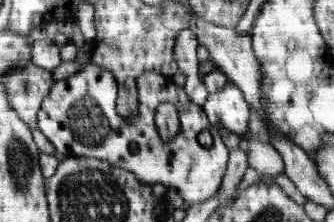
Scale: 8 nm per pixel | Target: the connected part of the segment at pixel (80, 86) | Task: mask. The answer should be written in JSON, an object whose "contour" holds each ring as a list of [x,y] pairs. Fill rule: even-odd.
{"contour":[[[92,60],[81,64],[82,70],[75,75],[54,81],[36,114],[38,129],[53,143],[56,151],[67,156],[94,157],[134,173],[144,184],[176,189],[184,199],[184,204],[189,206],[200,204],[219,191],[228,163],[228,149],[220,139],[218,130],[210,129],[202,107],[196,107],[188,101],[186,111],[184,88],[174,85],[164,74],[142,74],[136,79],[138,109],[134,116],[126,119],[116,111],[118,82],[114,74]],[[164,103],[170,103],[178,109],[180,130],[174,138],[162,141],[154,115],[158,105]],[[204,129],[212,132],[211,147],[204,147],[198,142],[198,135]],[[150,133],[156,135],[156,139],[130,139],[130,135]]]}

